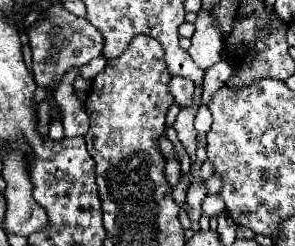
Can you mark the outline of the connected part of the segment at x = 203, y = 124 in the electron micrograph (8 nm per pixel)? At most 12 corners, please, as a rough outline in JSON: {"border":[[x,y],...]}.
{"border":[[201,103],[195,115],[197,133],[207,133],[213,123],[209,107]]}

